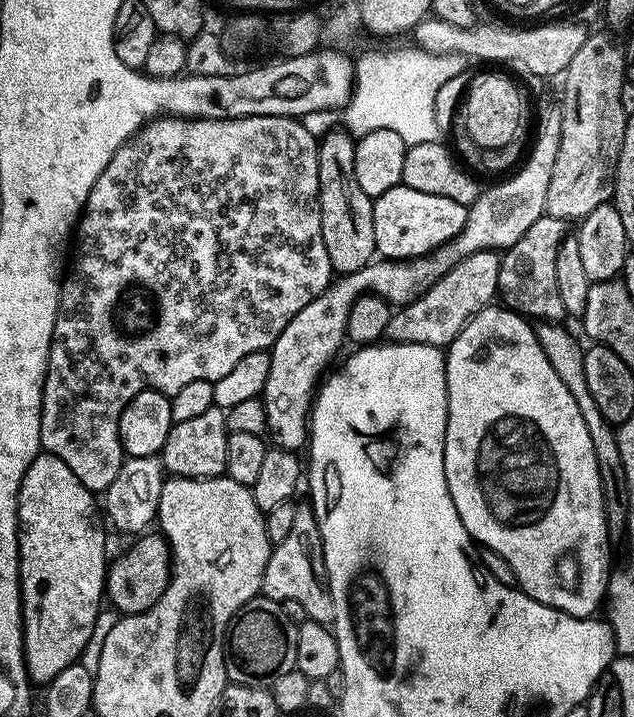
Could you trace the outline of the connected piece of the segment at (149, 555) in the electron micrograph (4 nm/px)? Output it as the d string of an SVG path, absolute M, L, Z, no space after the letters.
M145 531L133 540L136 541L117 560L115 557L109 563L104 581L107 603L116 612L126 616L150 610L150 606L154 606L158 598L162 598L170 575L168 544L159 531Z

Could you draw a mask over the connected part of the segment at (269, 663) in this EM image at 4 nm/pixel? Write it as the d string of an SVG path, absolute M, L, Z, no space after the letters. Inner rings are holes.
M257 598L246 602L234 614L224 632L224 669L233 684L260 682L263 676L275 677L282 672L291 672L296 666L296 629L297 625L288 621L287 614L277 601Z

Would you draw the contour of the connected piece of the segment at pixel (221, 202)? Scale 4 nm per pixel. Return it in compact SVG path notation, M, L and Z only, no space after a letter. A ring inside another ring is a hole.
M247 116L247 117L246 117L246 118L238 118L238 119L237 119L237 120L186 120L186 119L183 119L183 118L157 118L157 119L154 119L154 120L150 120L150 121L148 121L148 123L147 123L147 124L145 124L145 125L144 125L144 127L142 127L142 128L140 128L140 129L139 129L139 130L137 130L137 131L136 131L136 133L135 133L135 134L134 134L134 135L133 135L133 136L131 136L131 138L129 138L129 140L128 140L128 141L127 141L127 142L126 142L126 143L125 143L125 144L124 144L124 145L123 145L123 146L121 146L121 148L120 148L120 149L119 149L119 150L117 150L117 152L116 152L116 153L115 153L115 154L114 154L114 156L113 156L113 157L112 157L112 158L110 158L110 162L109 162L109 163L108 163L108 165L107 165L107 166L106 166L106 170L102 170L102 174L101 174L101 175L100 175L100 177L98 177L98 178L97 178L97 180L96 180L96 181L95 181L95 182L94 182L94 186L93 186L93 187L92 187L92 188L91 188L91 189L90 189L90 190L89 190L89 191L88 191L88 200L87 200L87 201L85 201L85 203L84 203L84 211L83 211L83 212L81 212L81 214L80 214L80 219L79 219L79 221L78 221L78 231L77 231L77 232L76 232L76 233L75 233L75 236L74 236L74 244L75 244L75 240L76 240L76 257L74 257L74 258L73 258L73 260L72 260L72 269L70 269L70 270L69 270L69 272L68 272L68 269L67 269L67 272L66 272L66 275L65 275L65 276L64 276L64 277L63 277L63 280L62 280L62 283L61 283L61 286L60 286L60 307L59 307L59 309L58 309L58 311L57 311L57 313L56 313L56 325L55 325L55 326L53 326L53 328L52 328L52 345L51 345L51 346L50 346L50 347L48 347L48 371L47 371L47 372L45 372L45 374L44 374L44 396L43 396L43 398L42 398L42 399L40 399L40 447L41 447L41 449L43 449L43 451L44 451L44 452L45 452L45 453L47 453L47 455L50 455L50 456L57 456L57 457L58 457L58 458L62 458L62 462L66 462L66 466L70 466L70 470L71 470L71 471L72 471L72 473L73 473L73 474L74 474L74 478L78 478L78 482L82 482L82 486L86 486L86 490L87 490L87 491L88 491L88 492L91 492L91 493L93 493L93 494L103 494L103 493L105 493L105 492L107 492L107 491L108 491L108 487L109 487L109 486L110 486L110 482L112 482L112 481L113 481L113 480L114 480L114 478L115 478L115 477L116 477L116 474L117 474L117 472L118 472L118 470L119 470L119 469L120 469L120 465L121 465L121 464L123 464L123 463L124 463L124 461L125 461L125 459L126 459L126 455L125 455L125 453L124 453L124 451L123 451L123 449L122 449L122 448L121 448L121 447L120 447L120 440L119 440L119 438L118 438L118 434L117 434L117 431L118 431L118 428L119 428L119 416L120 416L120 412L121 412L121 411L122 411L122 410L123 410L123 408L124 408L124 407L126 407L126 405L127 405L127 404L128 404L128 403L130 403L130 402L131 402L131 400L132 400L132 399L133 399L133 398L134 398L134 396L135 396L135 395L138 395L138 394L139 394L139 392L140 392L140 391L142 391L142 390L144 390L144 389L152 389L152 390L154 390L154 391L156 391L156 392L161 392L161 393L163 393L163 394L165 394L165 396L167 396L167 397L169 397L169 398L170 398L170 397L171 397L171 396L173 396L173 395L174 395L174 394L176 394L176 393L178 393L178 392L179 392L179 390L182 390L182 388L183 388L183 386L186 386L186 385L187 385L187 383L189 383L189 382L192 382L192 381L210 381L210 382L212 382L212 383L215 383L215 382L217 382L217 380L219 380L219 378L222 378L222 377L223 377L223 375L225 375L225 374L228 374L228 373L229 373L229 372L230 372L230 371L231 371L231 370L234 370L234 366L236 366L236 365L237 365L237 364L238 364L238 362L240 362L240 361L241 361L241 360L242 360L242 358L244 358L244 357L246 357L246 356L247 356L247 355L248 355L248 354L252 354L252 353L256 353L256 352L262 352L262 351L267 351L267 350L268 350L268 349L271 349L271 347L272 347L272 344L273 344L273 343L274 343L274 341L276 341L276 340L277 340L277 338L278 338L278 334L280 334L280 333L281 333L281 332L282 332L282 330L284 330L284 329L285 329L285 326L286 326L286 325L288 325L288 324L289 324L289 320L290 320L290 318L292 318L292 317L293 317L293 316L294 316L294 314L296 314L296 313L300 313L300 312L301 312L301 311L302 311L302 309L304 309L304 308L305 308L305 307L306 307L306 305L308 305L308 304L309 304L309 303L310 303L310 301L313 301L313 300L314 300L314 298L316 298L316 297L318 297L318 296L320 296L320 295L321 295L321 293L323 293L323 292L324 292L324 291L325 291L325 289L327 289L327 288L328 288L328 286L329 286L329 285L330 285L330 283L331 283L331 282L332 282L332 275L333 275L333 270L332 270L332 265L331 265L331 264L330 264L330 262L329 262L329 256L328 256L328 255L327 255L327 254L326 254L326 250L325 250L325 246L324 246L324 244L322 244L322 243L320 243L320 217L319 217L319 215L318 215L318 191L319 191L319 184L320 184L320 179L319 179L319 178L318 178L318 170L319 170L319 169L320 169L320 167L319 167L319 166L318 166L318 160L317 160L317 155L318 155L318 140L317 140L317 137L316 137L316 136L315 136L315 135L313 135L313 133L311 133L311 132L307 132L307 131L306 131L306 130L305 130L305 129L304 129L304 127L303 127L303 125L302 125L302 124L301 124L301 121L300 121L300 120L299 120L299 119L296 119L296 118L293 118L293 117L291 117L291 116Z

